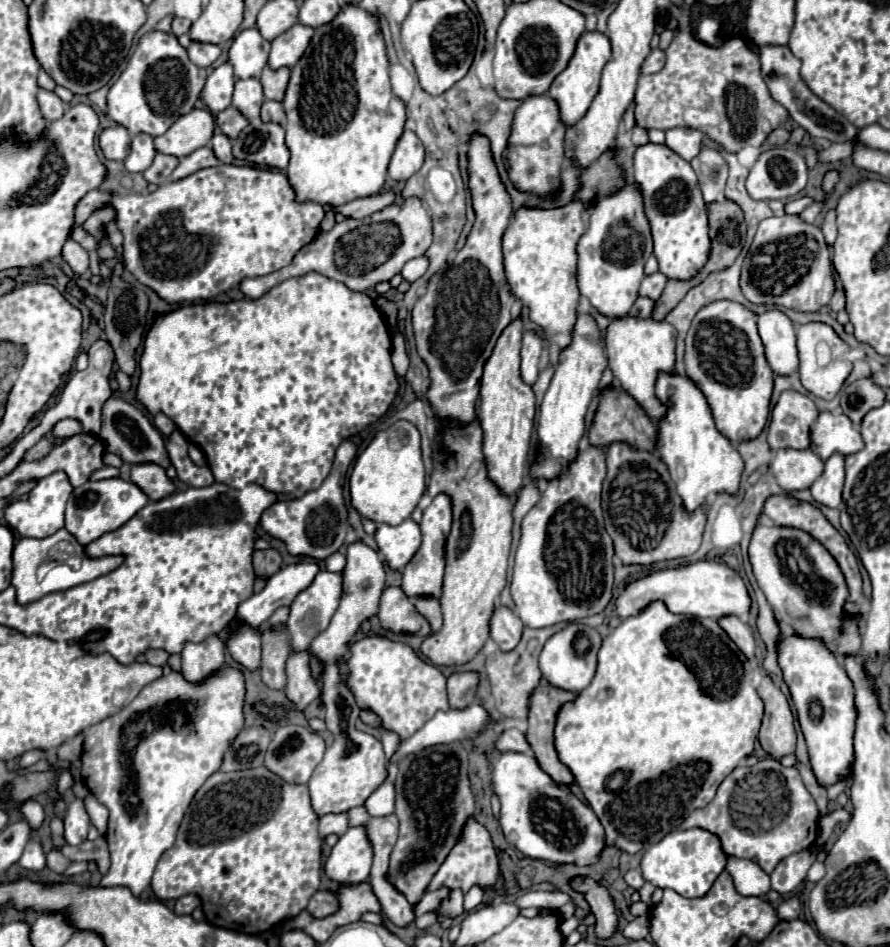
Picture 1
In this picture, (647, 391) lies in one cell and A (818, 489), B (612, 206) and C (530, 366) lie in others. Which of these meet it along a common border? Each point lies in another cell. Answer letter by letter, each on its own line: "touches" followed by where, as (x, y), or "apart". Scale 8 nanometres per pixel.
A: apart
B: touches (620, 318)
C: apart

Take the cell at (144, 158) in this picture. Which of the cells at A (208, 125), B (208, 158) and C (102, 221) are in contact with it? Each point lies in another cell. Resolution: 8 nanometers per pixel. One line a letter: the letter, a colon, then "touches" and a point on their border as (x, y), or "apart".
A: touches (154, 145)
B: apart
C: apart

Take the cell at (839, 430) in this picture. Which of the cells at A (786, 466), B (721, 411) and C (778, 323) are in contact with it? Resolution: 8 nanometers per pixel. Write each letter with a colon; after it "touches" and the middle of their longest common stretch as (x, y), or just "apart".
A: touches (816, 454)
B: apart
C: apart

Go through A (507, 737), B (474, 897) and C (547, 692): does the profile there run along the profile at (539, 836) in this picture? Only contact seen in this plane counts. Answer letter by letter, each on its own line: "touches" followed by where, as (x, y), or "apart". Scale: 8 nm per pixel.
A: touches (516, 751)
B: apart
C: touches (547, 773)

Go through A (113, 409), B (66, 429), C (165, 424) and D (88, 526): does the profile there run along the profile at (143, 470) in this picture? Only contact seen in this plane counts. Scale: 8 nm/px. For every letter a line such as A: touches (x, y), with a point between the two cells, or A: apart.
A: touches (149, 461)
B: apart
C: apart
D: touches (141, 488)

